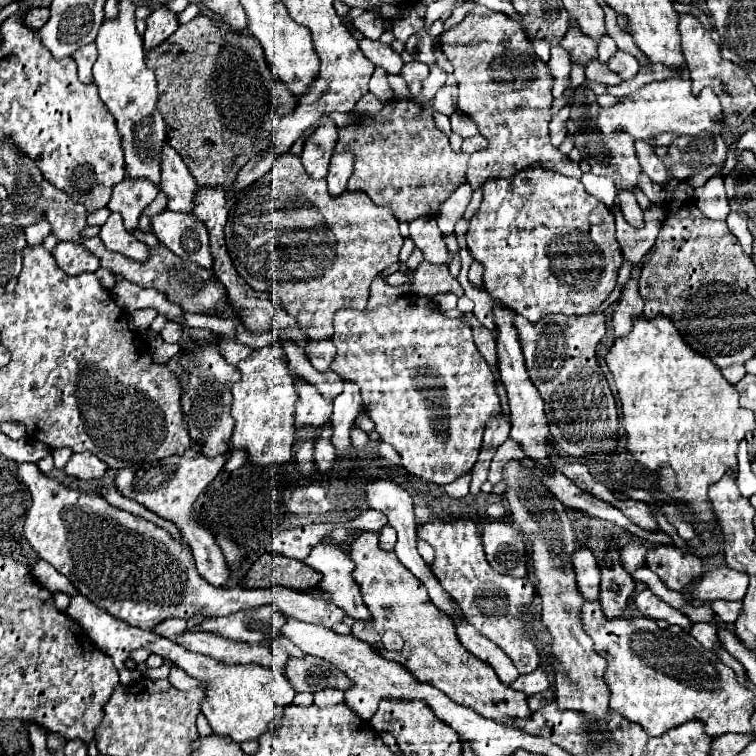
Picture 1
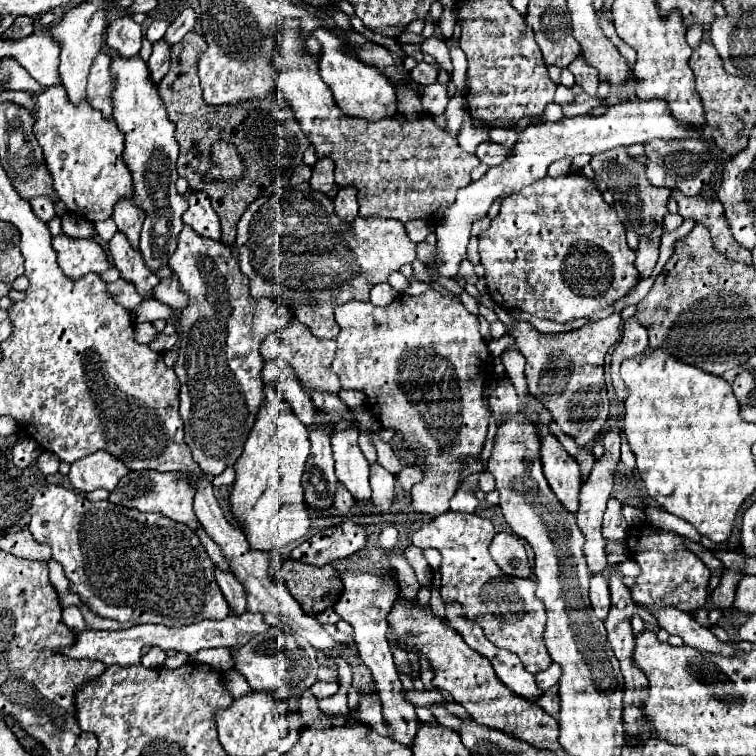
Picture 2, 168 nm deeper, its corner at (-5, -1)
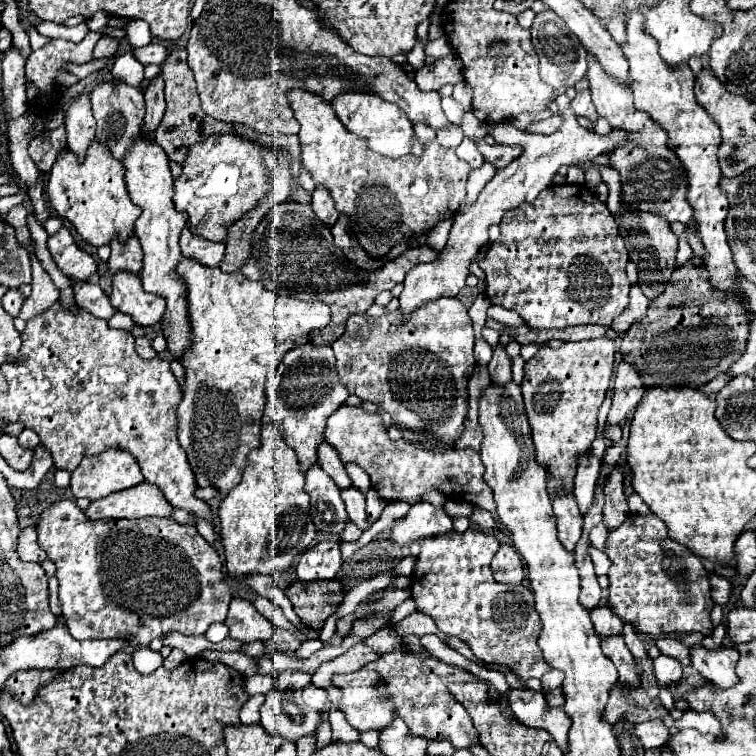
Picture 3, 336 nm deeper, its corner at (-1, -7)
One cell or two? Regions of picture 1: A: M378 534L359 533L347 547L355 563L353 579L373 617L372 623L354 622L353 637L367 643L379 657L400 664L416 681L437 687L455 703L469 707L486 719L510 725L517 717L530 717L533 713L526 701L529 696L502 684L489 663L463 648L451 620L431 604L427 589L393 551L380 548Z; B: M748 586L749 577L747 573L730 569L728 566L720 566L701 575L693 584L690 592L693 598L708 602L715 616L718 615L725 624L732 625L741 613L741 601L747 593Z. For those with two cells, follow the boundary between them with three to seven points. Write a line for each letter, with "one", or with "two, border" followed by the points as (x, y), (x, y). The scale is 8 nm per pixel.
A: one
B: two, border (740, 602), (716, 598), (708, 603)

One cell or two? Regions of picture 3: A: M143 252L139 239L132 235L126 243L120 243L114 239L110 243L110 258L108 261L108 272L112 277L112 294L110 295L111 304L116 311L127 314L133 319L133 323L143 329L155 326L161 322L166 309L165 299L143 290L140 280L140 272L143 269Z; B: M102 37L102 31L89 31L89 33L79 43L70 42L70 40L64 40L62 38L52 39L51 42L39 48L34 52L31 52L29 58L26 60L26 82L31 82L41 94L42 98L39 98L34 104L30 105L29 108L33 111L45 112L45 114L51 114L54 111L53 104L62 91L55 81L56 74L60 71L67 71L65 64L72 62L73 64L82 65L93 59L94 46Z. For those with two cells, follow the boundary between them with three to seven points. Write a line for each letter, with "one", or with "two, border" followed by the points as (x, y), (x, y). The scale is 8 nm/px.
A: two, border (139, 275), (131, 271), (118, 271), (112, 277)
B: one

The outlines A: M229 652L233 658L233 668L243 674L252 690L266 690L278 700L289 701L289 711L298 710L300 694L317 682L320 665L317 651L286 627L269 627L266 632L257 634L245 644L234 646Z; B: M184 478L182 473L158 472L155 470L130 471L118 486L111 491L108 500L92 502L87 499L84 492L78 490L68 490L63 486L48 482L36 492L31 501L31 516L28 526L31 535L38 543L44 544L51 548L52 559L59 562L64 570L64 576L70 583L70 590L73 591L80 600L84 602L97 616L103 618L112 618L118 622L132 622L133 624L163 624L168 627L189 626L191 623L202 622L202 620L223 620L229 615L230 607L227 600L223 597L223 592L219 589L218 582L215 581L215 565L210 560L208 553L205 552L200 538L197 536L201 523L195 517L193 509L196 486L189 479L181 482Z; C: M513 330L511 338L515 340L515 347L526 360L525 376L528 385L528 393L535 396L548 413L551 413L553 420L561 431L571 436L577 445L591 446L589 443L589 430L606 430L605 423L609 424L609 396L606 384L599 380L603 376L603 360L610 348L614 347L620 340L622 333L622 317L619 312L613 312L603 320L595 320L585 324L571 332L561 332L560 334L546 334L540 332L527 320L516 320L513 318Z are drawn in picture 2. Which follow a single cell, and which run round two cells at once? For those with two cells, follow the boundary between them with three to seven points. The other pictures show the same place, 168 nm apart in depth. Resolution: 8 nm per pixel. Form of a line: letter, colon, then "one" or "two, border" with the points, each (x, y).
A: one
B: two, border (107, 500), (143, 512), (161, 513), (186, 525), (196, 535)
C: one

